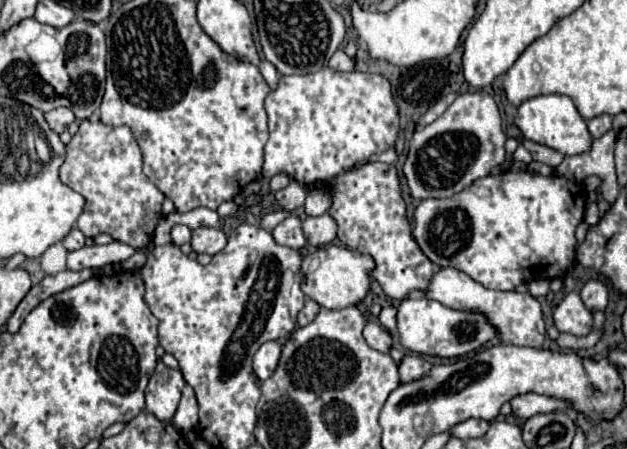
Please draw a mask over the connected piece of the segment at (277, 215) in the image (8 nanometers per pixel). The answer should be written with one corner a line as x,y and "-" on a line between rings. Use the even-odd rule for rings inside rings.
279,208
279,210
271,210
271,212
267,212
267,214
263,214
263,218
261,218
261,228
263,230
273,230
281,220
285,220
287,216
291,216
293,212
289,212
289,210
285,210
285,208

